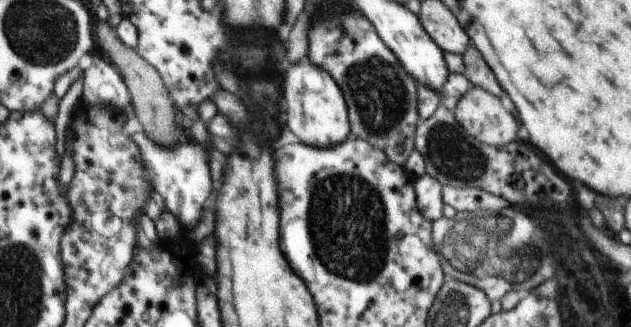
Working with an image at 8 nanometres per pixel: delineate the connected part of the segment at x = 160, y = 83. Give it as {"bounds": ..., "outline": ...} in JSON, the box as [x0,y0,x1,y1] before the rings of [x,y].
{"bounds":[98,20,178,147],"outline":[[[110,20],[98,21],[98,41],[103,51],[110,55],[110,61],[118,67],[118,71],[125,76],[126,83],[129,84],[130,95],[132,96],[134,113],[138,119],[138,128],[141,128],[150,139],[160,143],[162,147],[170,147],[178,140],[178,127],[174,121],[176,109],[174,101],[168,95],[168,87],[162,79],[161,74],[153,64],[148,63],[145,58],[132,47],[126,47],[122,43],[121,37],[116,37],[114,29],[110,29]]]}

